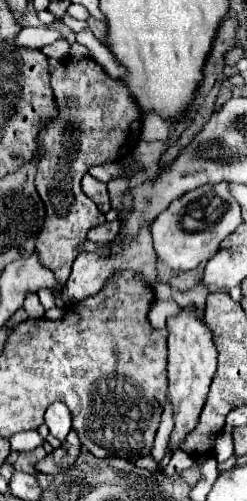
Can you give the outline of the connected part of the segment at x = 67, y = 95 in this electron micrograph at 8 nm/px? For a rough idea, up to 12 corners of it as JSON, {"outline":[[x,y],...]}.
{"outline":[[92,58],[52,74],[58,122],[40,136],[42,264],[66,282],[106,218],[90,166],[140,142],[128,82]]}

